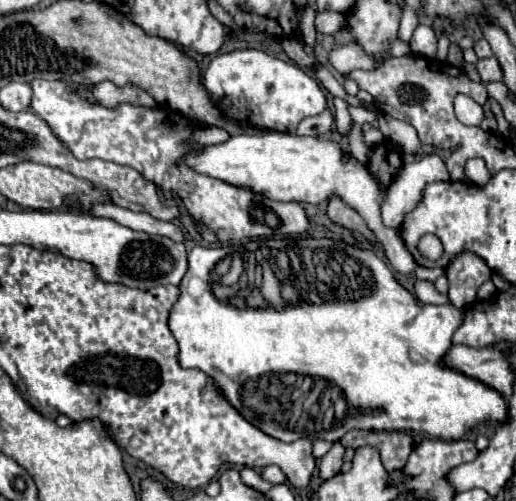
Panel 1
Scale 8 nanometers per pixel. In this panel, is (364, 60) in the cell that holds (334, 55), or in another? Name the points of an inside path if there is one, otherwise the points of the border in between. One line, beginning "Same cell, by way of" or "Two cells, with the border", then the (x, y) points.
Same cell, by way of (349, 53)

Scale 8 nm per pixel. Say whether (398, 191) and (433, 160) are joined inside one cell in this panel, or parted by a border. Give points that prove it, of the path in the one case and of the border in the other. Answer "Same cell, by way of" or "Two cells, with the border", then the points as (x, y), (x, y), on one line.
Same cell, by way of (415, 173)

